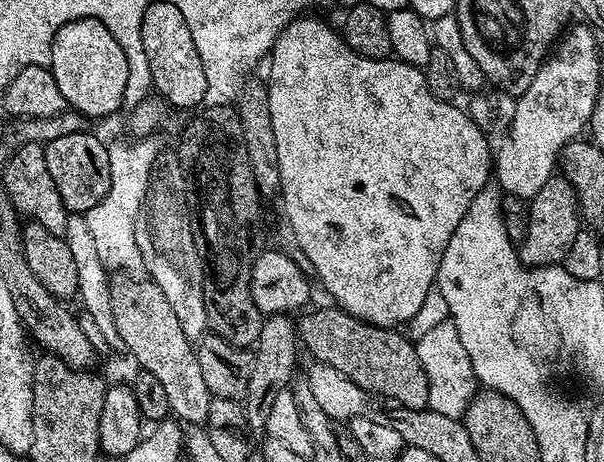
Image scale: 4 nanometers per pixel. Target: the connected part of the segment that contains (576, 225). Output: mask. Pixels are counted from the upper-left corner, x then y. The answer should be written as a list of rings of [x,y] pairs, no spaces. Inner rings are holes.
[[[554,174],[550,180],[543,182],[543,190],[531,197],[528,206],[527,234],[519,241],[522,264],[527,264],[531,268],[542,268],[548,264],[560,265],[567,250],[571,250],[571,242],[575,242],[577,233],[583,228],[577,192],[564,175]]]

